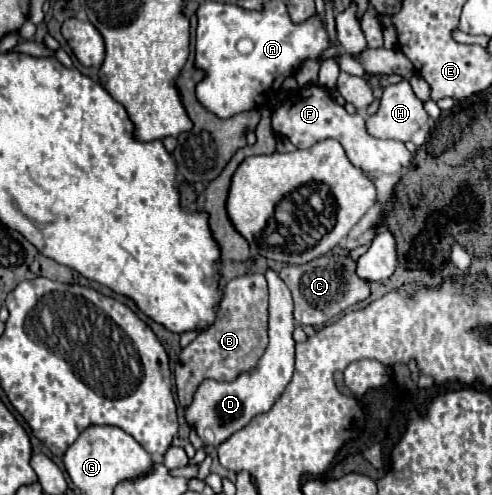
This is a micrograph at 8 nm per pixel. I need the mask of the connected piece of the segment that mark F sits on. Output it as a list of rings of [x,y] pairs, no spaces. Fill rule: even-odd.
[[[306,86],[306,88],[296,90],[294,94],[290,94],[288,100],[272,112],[272,128],[278,136],[288,138],[296,148],[310,148],[312,144],[326,140],[326,138],[338,140],[342,144],[342,148],[346,150],[346,156],[350,158],[350,162],[372,180],[376,180],[382,174],[400,176],[408,170],[408,166],[412,162],[412,154],[404,146],[404,142],[372,138],[366,132],[364,114],[360,114],[360,112],[348,114],[344,110],[344,106],[336,104],[336,100],[328,94],[328,90],[324,90],[320,86]]]

